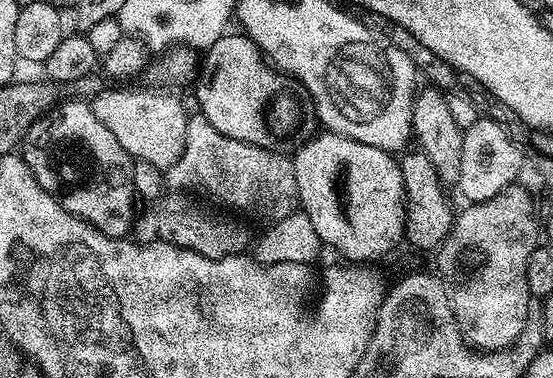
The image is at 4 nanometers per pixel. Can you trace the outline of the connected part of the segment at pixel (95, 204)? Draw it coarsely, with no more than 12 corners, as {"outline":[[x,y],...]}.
{"outline":[[86,99],[44,111],[21,155],[69,214],[130,233],[135,160]]}

